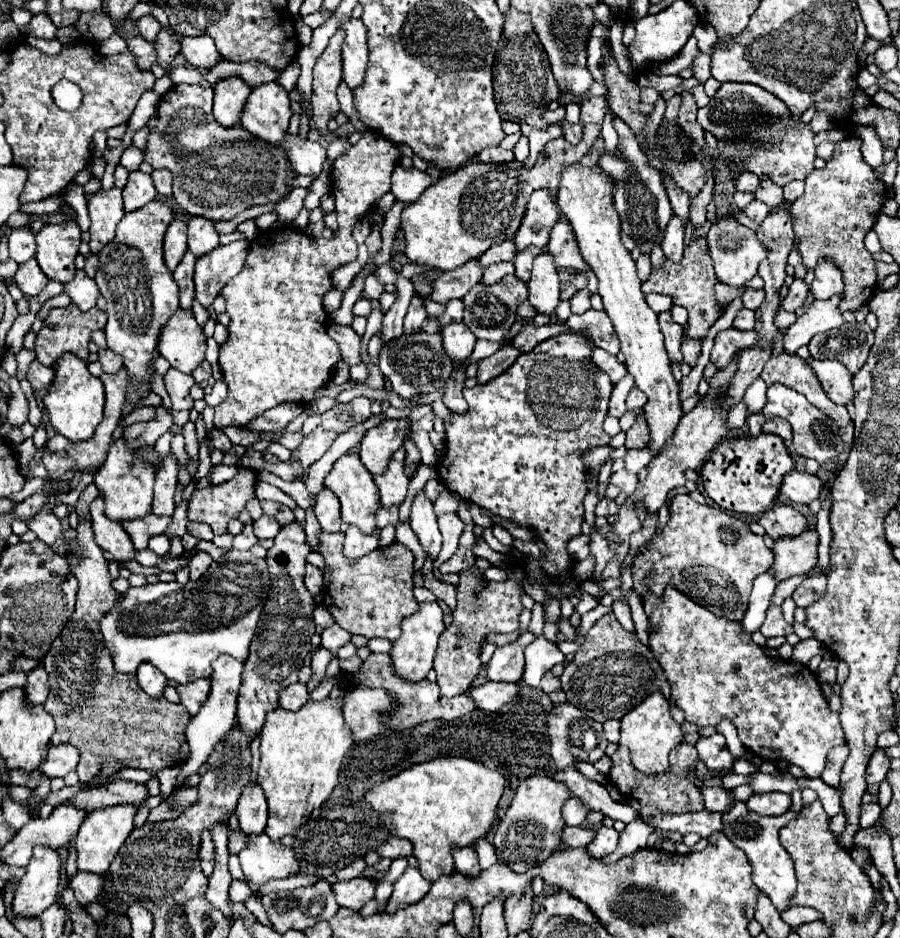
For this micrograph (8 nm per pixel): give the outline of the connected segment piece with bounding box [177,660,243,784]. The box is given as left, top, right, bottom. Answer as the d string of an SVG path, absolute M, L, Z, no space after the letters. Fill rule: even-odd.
M215 660L213 662L209 700L205 700L205 704L199 708L197 716L191 718L191 722L187 726L187 742L191 746L191 758L181 766L177 784L181 784L189 774L195 774L199 770L199 766L207 762L215 744L221 742L223 736L233 728L235 714L237 714L237 692L241 686L241 672L243 672L243 664L239 660Z

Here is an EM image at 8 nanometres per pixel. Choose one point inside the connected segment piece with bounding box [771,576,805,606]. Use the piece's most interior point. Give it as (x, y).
(785, 588)

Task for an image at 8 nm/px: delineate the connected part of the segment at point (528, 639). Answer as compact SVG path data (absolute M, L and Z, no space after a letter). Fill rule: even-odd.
M523 634L517 638L517 642L501 646L495 650L495 654L489 660L487 676L493 682L519 682L523 674L523 650L535 640L533 634Z

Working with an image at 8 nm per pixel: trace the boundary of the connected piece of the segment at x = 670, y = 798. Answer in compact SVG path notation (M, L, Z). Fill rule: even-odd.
M681 744L681 764L679 766L671 766L667 772L663 774L655 774L655 776L645 776L641 772L637 772L629 760L629 752L623 746L617 746L615 754L611 756L611 770L607 774L609 782L615 784L619 788L619 792L625 798L635 798L641 804L641 820L647 822L651 814L655 814L655 810L665 812L665 814L685 814L685 812L701 812L705 808L703 804L703 796L701 796L701 788L685 776L687 762L697 762L697 750L691 744Z

